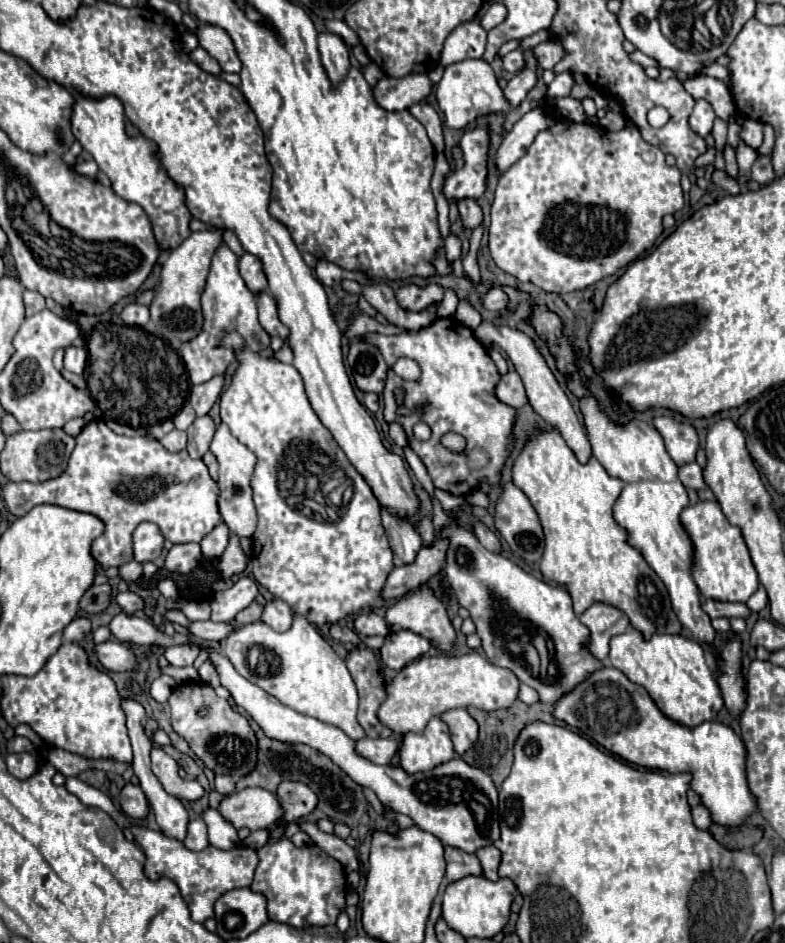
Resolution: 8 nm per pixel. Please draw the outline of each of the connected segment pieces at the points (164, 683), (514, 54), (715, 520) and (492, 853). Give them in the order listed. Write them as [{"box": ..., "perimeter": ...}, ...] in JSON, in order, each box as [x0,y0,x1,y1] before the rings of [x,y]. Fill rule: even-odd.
[{"box":[150,675,178,703],"perimeter":[[[162,675],[152,682],[150,695],[157,702],[164,703],[168,701],[168,698],[177,686],[178,684],[171,676]]]},{"box":[502,50,526,74],"perimeter":[[[518,50],[508,52],[508,54],[502,58],[502,62],[504,62],[504,70],[506,70],[506,72],[512,72],[512,74],[520,72],[520,70],[526,66],[524,54],[522,54],[522,52],[518,52]]]},{"box":[682,502,758,602],"perimeter":[[[698,502],[682,512],[682,524],[694,542],[694,580],[702,596],[720,602],[748,602],[758,590],[758,574],[738,526],[732,526],[718,502]]]},{"box":[476,846,502,880],"perimeter":[[[486,846],[486,848],[478,850],[476,856],[478,856],[478,860],[480,860],[482,868],[484,868],[484,876],[486,876],[488,880],[498,880],[498,878],[500,878],[500,876],[498,876],[498,866],[500,866],[500,858],[502,858],[500,852],[498,852],[498,848]]]}]

